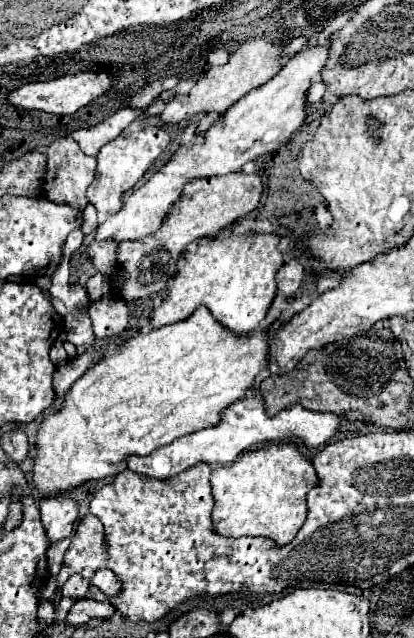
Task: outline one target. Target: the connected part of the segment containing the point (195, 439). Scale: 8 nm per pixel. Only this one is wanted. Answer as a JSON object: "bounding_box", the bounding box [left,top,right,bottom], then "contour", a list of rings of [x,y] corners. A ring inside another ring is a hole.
{"bounding_box":[128,394,342,480],"contour":[[[256,394],[250,398],[240,398],[234,404],[230,404],[226,410],[222,410],[220,422],[216,426],[204,428],[202,432],[196,432],[196,434],[186,434],[182,438],[176,438],[172,444],[160,446],[144,458],[130,456],[128,470],[138,472],[142,476],[166,480],[180,474],[182,470],[186,470],[190,464],[196,464],[196,462],[228,464],[236,460],[238,454],[242,454],[244,450],[248,450],[252,444],[258,444],[258,442],[292,442],[294,438],[298,438],[306,448],[318,448],[328,444],[338,434],[340,426],[342,426],[342,416],[312,412],[300,404],[294,404],[286,410],[280,410],[274,416],[268,416],[264,398]]]}

